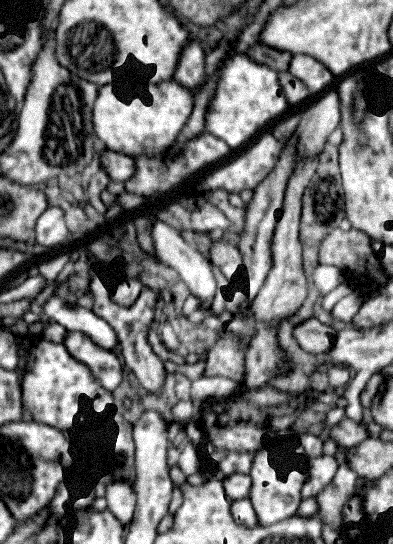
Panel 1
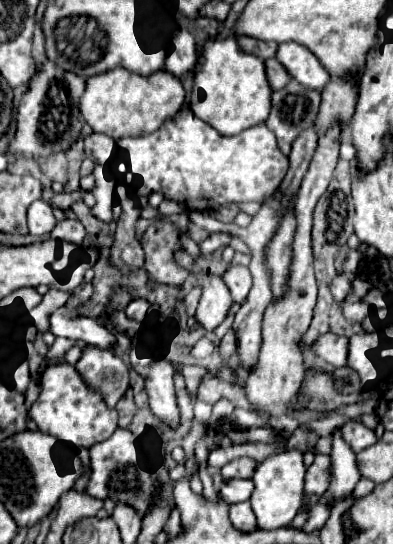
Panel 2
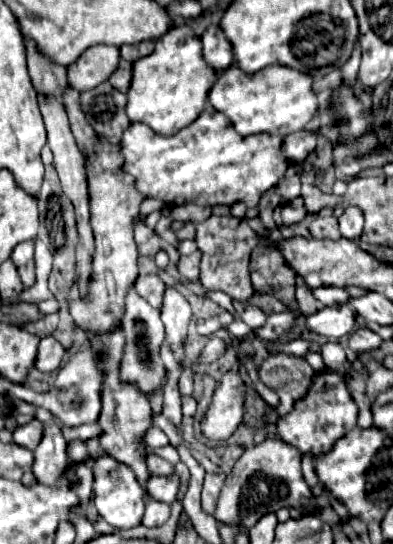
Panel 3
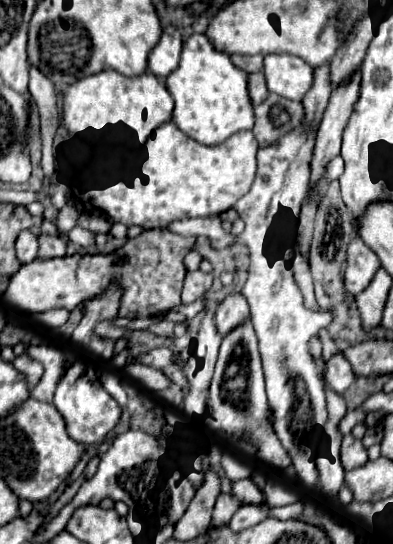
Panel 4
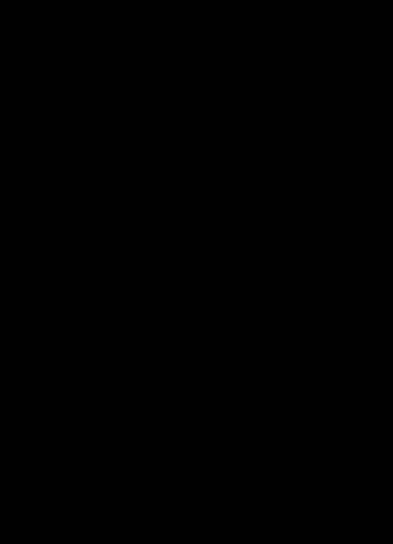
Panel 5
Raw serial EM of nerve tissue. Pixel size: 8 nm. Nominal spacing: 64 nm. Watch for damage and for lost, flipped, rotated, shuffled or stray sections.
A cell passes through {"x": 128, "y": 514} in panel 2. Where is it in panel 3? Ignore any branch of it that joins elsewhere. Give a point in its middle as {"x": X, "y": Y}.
{"x": 261, "y": 536}

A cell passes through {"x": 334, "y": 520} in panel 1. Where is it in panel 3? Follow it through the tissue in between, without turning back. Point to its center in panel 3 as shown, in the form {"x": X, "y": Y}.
{"x": 49, "y": 457}

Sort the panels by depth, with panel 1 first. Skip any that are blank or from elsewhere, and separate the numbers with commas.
1, 2, 3, 4

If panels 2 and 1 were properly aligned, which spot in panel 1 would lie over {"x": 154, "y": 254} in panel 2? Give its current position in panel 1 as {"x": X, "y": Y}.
{"x": 143, "y": 238}

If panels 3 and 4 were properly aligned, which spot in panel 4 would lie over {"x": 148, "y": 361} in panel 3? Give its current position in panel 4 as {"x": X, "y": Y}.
{"x": 232, "y": 377}

